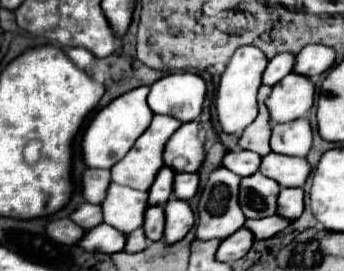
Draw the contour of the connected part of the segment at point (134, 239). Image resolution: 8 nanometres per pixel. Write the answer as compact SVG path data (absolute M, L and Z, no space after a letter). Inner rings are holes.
M135 229L133 233L127 235L127 241L125 241L125 251L127 253L137 253L141 249L145 249L147 245L147 237L143 233L143 229Z

